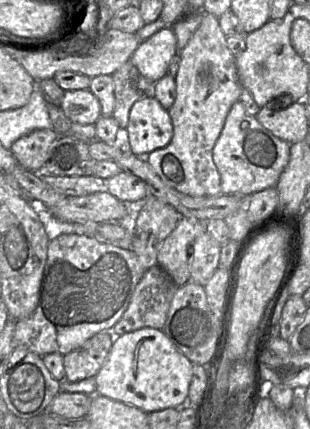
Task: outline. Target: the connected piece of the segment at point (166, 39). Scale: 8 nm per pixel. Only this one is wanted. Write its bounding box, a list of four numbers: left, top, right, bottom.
[130,27,176,82]

